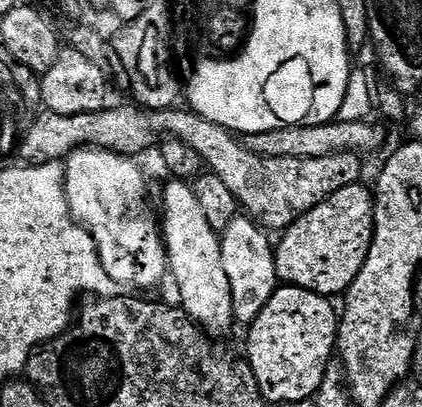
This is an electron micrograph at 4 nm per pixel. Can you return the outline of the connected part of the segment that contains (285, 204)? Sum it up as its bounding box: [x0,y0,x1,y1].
[19,106,362,230]

